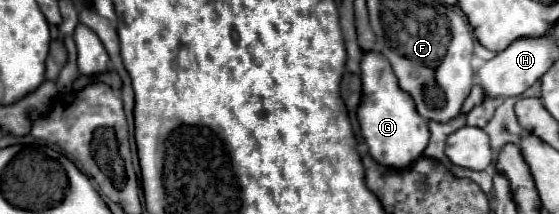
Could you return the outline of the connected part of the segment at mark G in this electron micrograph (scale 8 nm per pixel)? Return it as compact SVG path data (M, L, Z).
M367 51L363 55L361 79L363 95L357 109L357 119L361 125L361 135L369 145L369 153L375 155L379 163L387 163L387 167L409 167L419 155L423 155L429 143L427 121L417 113L411 95L399 87L391 65L379 51Z

